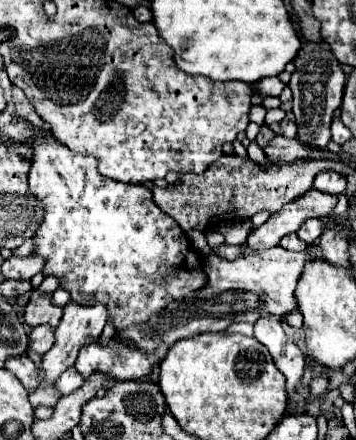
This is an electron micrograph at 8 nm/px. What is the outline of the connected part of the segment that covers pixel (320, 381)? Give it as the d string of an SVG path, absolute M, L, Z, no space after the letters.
M315 375L309 383L309 389L311 389L311 397L321 397L325 391L327 391L327 385L329 385L329 377L327 375Z

